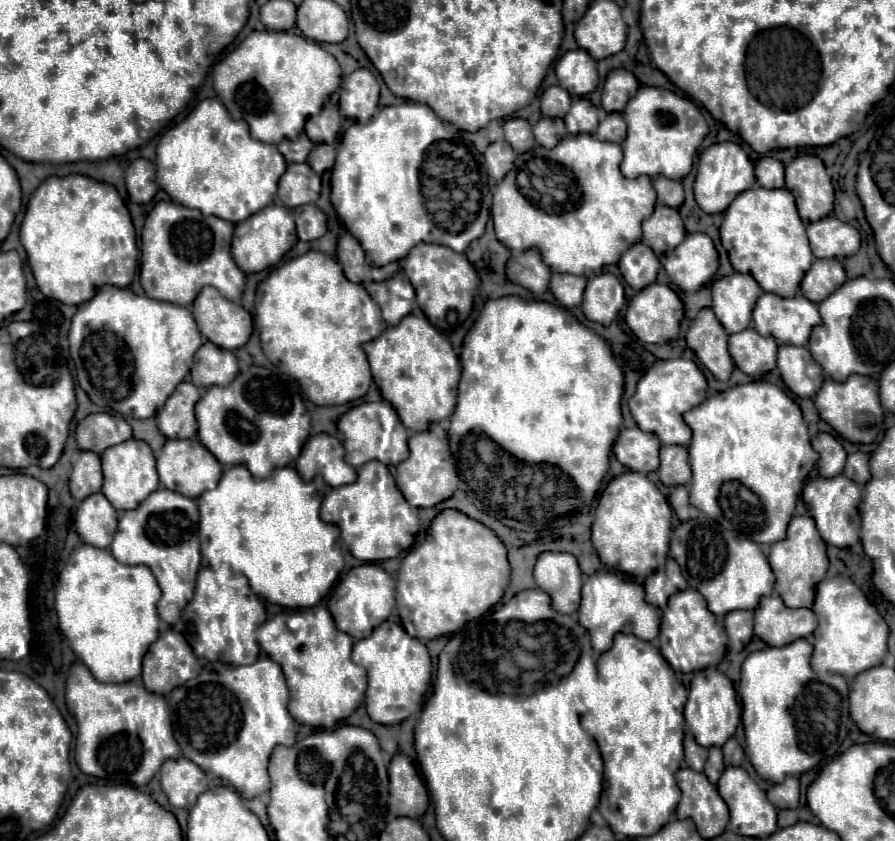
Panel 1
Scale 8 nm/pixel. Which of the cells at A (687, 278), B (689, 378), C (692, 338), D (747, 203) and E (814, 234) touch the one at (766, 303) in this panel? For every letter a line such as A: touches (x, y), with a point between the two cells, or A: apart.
A: apart
B: apart
C: apart
D: touches (779, 294)
E: apart

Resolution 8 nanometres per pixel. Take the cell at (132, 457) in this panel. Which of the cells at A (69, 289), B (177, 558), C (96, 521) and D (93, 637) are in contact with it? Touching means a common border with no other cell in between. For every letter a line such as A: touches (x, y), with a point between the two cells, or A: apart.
A: apart
B: touches (141, 502)
C: touches (109, 501)
D: apart

